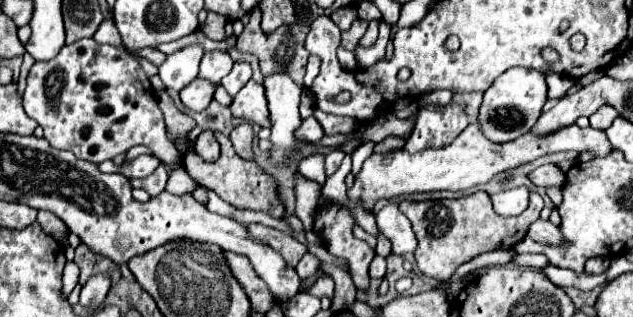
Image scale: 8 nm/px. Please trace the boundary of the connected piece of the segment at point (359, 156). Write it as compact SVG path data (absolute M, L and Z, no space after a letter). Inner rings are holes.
M373 143L373 145L361 145L361 147L353 153L353 173L357 173L357 169L361 169L363 161L373 153L373 147L375 147L375 143Z

